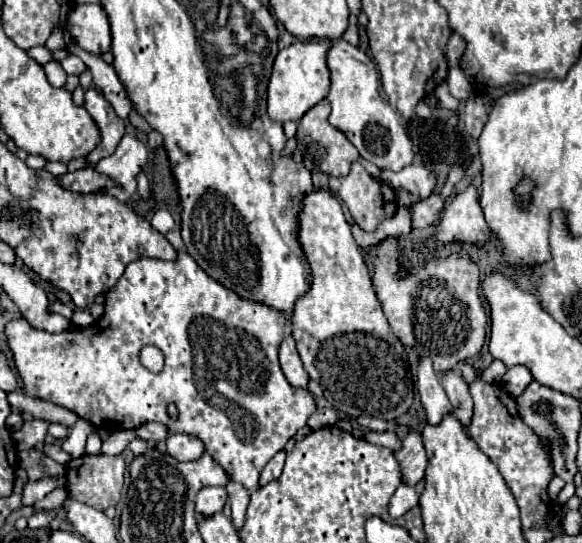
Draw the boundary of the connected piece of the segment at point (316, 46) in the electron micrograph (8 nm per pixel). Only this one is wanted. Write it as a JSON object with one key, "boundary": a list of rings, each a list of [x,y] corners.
{"boundary":[[[296,41],[276,55],[270,85],[268,85],[268,115],[276,123],[300,121],[300,117],[320,103],[330,89],[330,71],[326,55],[330,41]]]}

